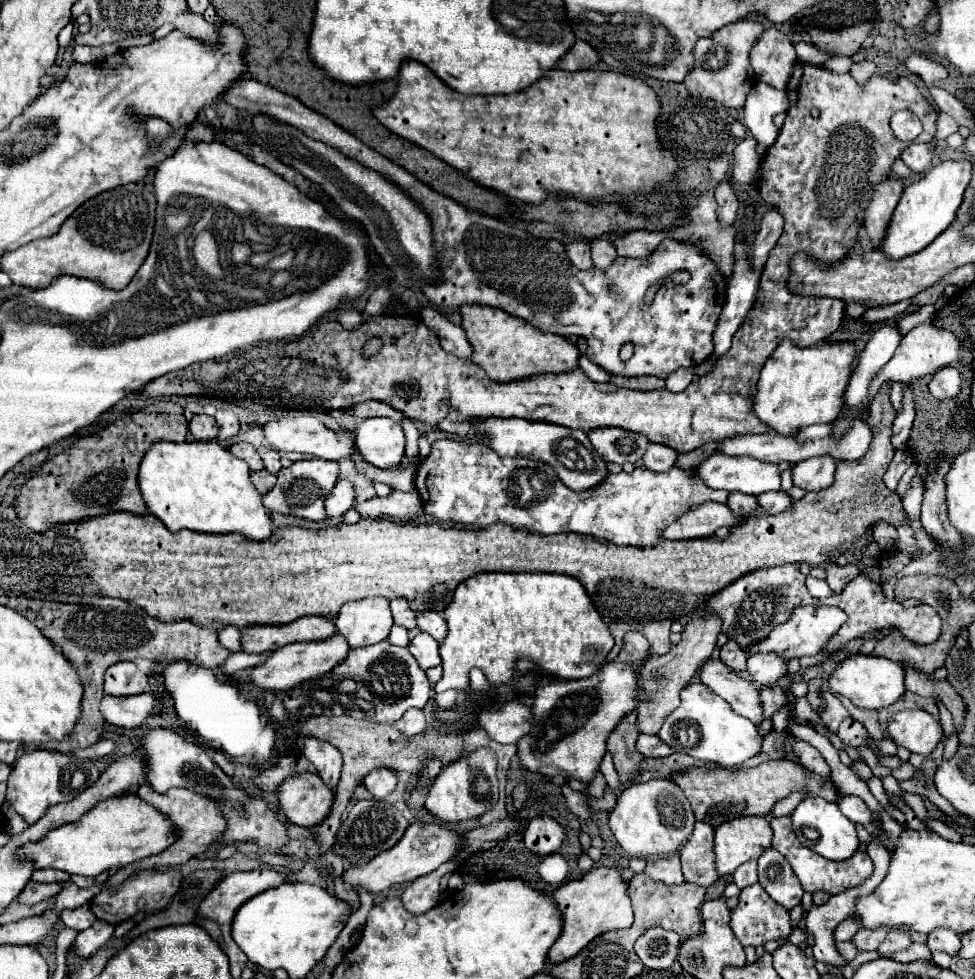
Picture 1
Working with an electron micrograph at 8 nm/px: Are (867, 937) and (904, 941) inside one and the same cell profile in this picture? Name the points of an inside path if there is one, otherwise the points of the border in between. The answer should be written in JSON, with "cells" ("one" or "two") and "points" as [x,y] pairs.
{"cells":"two","points":[[877,951],[880,944],[886,940],[891,931],[900,931],[910,935]]}

